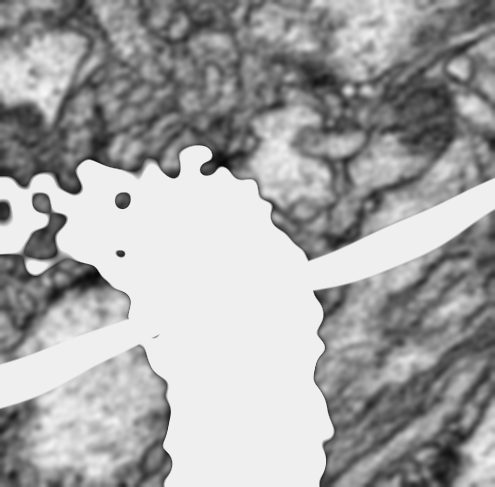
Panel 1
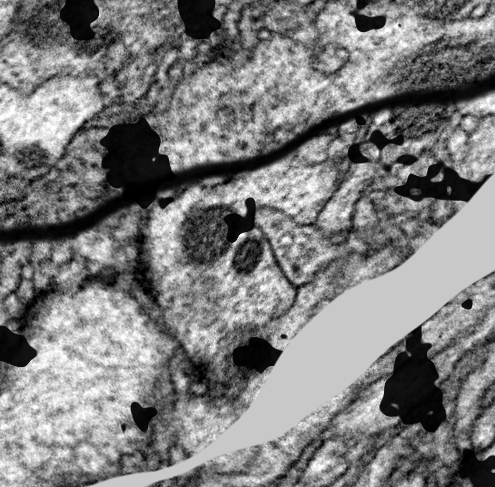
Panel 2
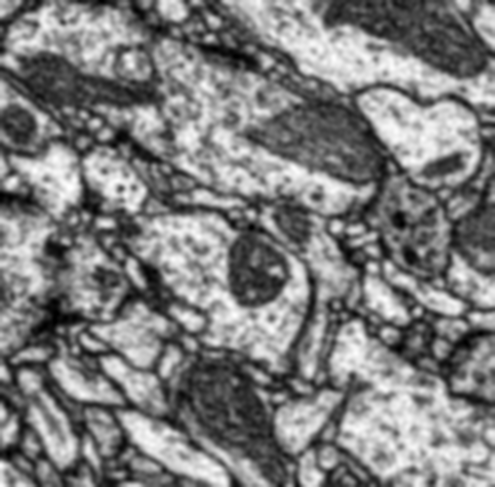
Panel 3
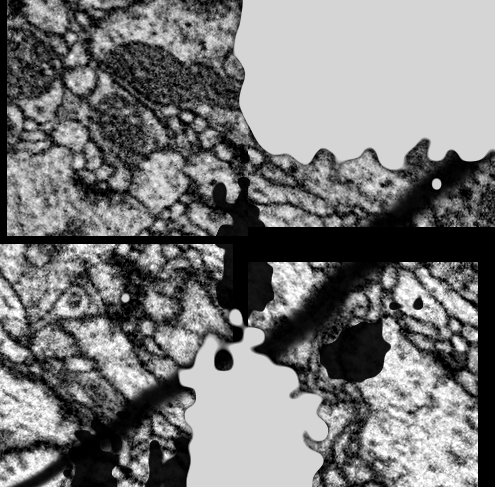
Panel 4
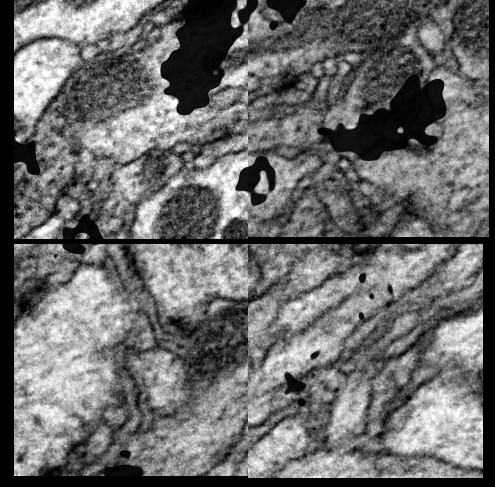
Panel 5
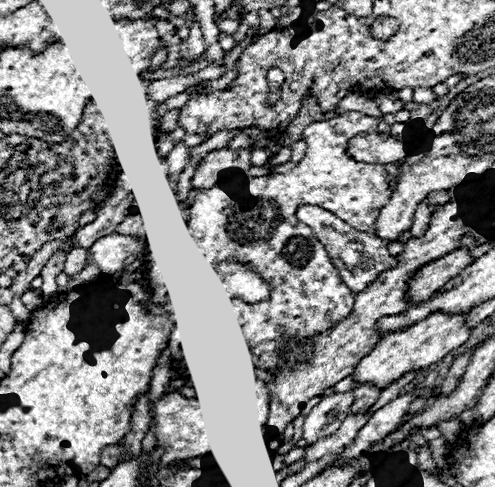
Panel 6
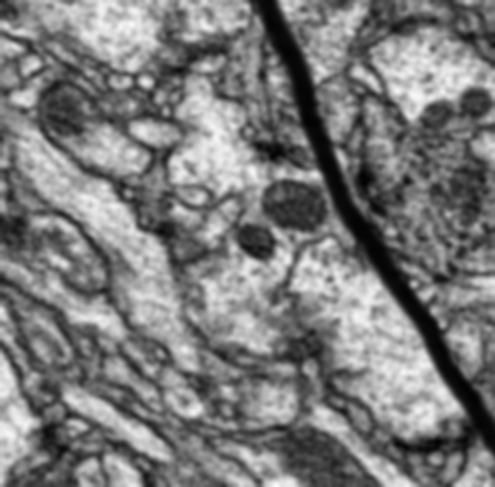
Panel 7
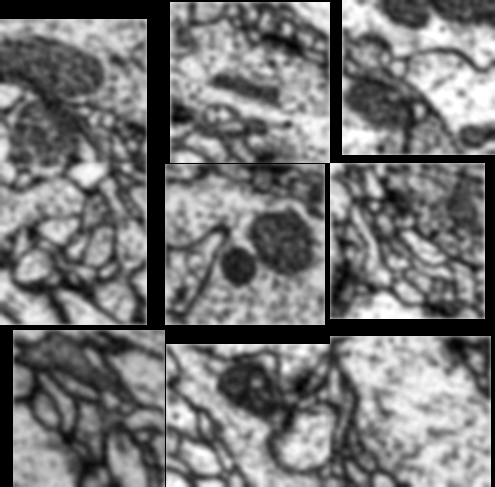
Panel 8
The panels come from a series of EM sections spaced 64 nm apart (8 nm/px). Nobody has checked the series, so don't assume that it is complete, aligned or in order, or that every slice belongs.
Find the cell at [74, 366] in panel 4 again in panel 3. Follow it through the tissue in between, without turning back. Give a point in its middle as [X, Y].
[40, 353]

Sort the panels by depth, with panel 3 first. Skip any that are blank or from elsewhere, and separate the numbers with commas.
3, 4, 5, 8, 2, 6, 1, 7

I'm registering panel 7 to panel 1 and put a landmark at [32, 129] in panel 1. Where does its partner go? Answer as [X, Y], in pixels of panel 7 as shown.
[431, 131]

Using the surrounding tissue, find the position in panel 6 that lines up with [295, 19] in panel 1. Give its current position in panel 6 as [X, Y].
[359, 25]

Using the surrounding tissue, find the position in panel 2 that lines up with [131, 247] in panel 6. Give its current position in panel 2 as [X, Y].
[123, 243]

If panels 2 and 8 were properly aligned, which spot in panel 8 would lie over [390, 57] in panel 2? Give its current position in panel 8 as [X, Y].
[90, 56]

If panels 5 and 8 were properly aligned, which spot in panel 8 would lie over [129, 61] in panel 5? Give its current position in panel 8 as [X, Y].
[358, 78]

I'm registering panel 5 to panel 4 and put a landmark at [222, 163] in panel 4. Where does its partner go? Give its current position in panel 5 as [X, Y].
[292, 107]

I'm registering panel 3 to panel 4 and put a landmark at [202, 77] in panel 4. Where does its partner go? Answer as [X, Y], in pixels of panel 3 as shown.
[94, 76]

